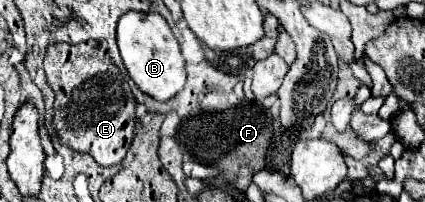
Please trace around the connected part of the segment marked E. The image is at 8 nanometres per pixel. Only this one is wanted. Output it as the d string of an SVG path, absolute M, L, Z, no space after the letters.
M82 42L82 44L50 44L46 48L44 70L50 88L56 94L54 100L54 130L60 136L60 142L80 154L90 154L100 166L116 166L124 160L126 152L132 146L134 130L136 130L136 100L130 92L128 82L120 76L118 68L110 60L106 42Z

